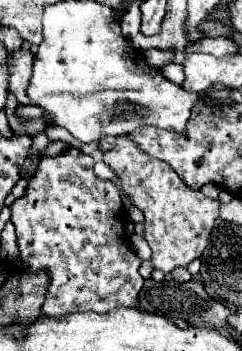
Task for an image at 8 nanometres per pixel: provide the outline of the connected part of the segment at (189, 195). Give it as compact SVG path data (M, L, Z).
M117 137L115 147L105 151L103 161L119 177L119 189L143 211L143 237L153 251L153 269L171 273L175 267L187 267L193 259L201 257L209 233L215 227L215 219L219 217L219 201L207 199L201 191L187 187L167 163L145 155L145 151L141 151L137 143L131 143L129 137Z

